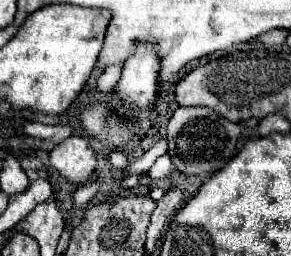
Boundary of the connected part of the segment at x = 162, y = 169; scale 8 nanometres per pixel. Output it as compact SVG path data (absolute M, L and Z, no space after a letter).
M168 154L160 156L148 170L148 176L154 180L169 176L174 171L174 164Z

